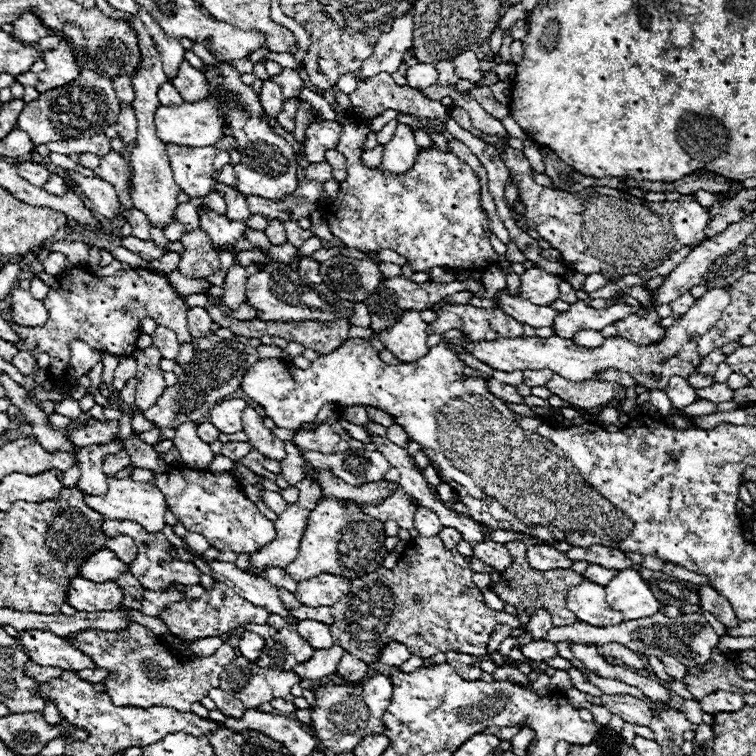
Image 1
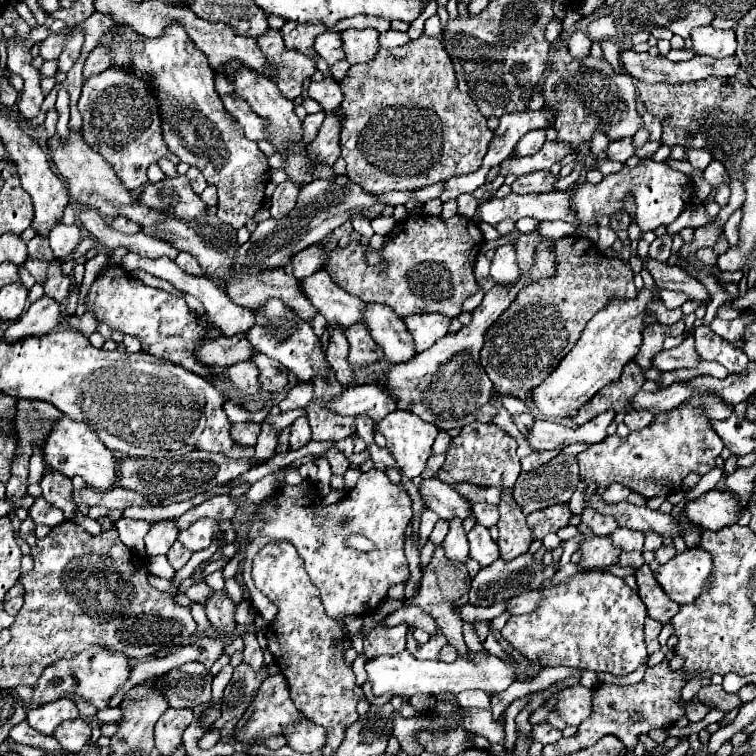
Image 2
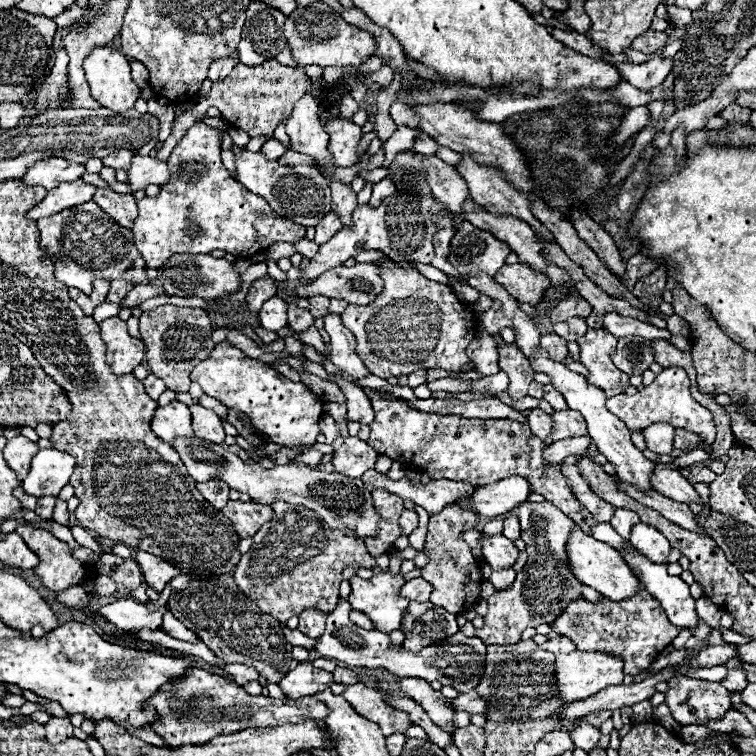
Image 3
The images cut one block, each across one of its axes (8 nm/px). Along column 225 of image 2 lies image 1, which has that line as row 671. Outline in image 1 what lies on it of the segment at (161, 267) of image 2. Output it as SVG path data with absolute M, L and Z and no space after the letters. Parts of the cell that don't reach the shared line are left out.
M338 644L324 648L324 650L316 650L308 662L296 664L292 672L298 674L300 680L314 680L314 682L322 680L324 676L330 676L336 672L336 664L342 658L342 652L344 648Z

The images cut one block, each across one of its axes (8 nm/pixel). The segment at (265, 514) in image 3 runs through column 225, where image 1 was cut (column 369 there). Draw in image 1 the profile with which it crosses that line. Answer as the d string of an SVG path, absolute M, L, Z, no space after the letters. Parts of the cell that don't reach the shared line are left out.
M396 492L394 496L390 496L390 500L384 500L384 504L374 506L374 508L362 508L362 512L378 518L378 520L396 520L400 524L400 528L412 528L412 520L414 520L414 512L416 508L412 508L410 498L402 492Z

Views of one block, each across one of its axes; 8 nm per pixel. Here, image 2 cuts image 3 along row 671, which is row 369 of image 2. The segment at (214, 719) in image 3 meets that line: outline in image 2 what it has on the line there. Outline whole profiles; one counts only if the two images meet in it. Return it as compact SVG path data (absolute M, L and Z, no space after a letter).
M108 266L98 274L88 292L88 310L94 310L94 316L106 322L112 330L138 336L142 340L144 352L180 364L204 378L212 374L212 370L202 366L192 354L194 346L202 342L208 322L204 318L196 318L182 298L158 288L144 286L140 280L128 276L122 266Z

